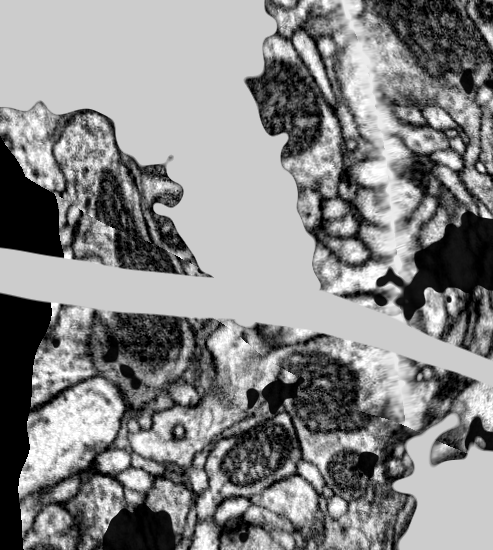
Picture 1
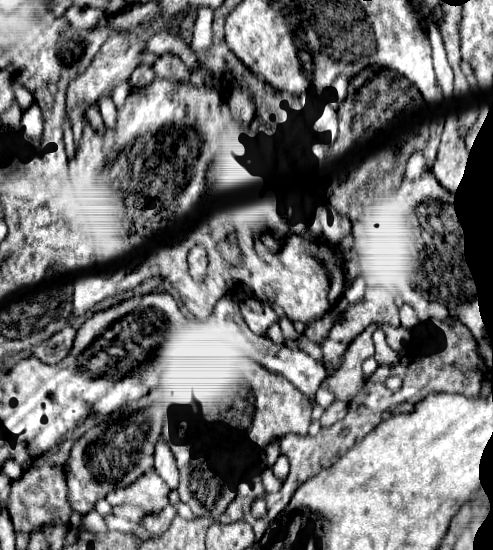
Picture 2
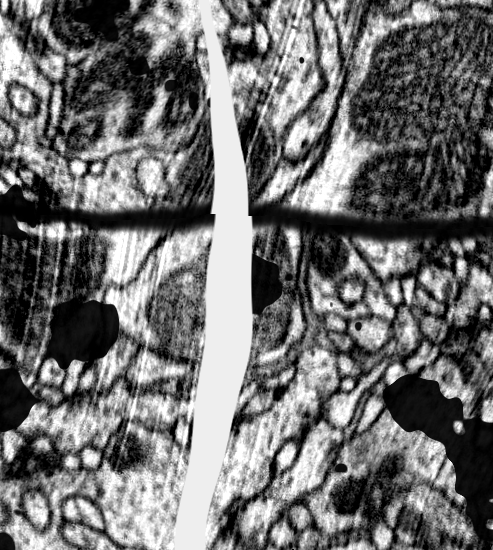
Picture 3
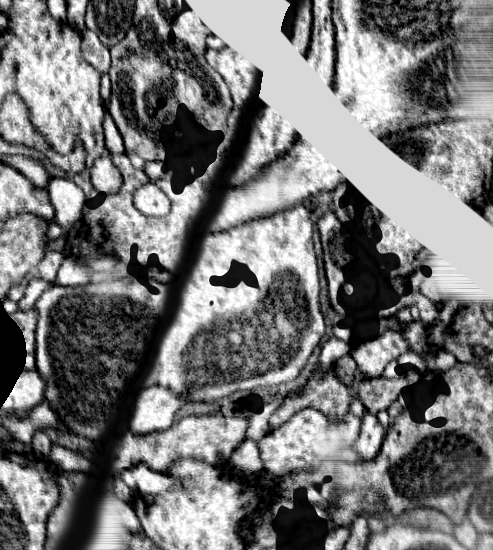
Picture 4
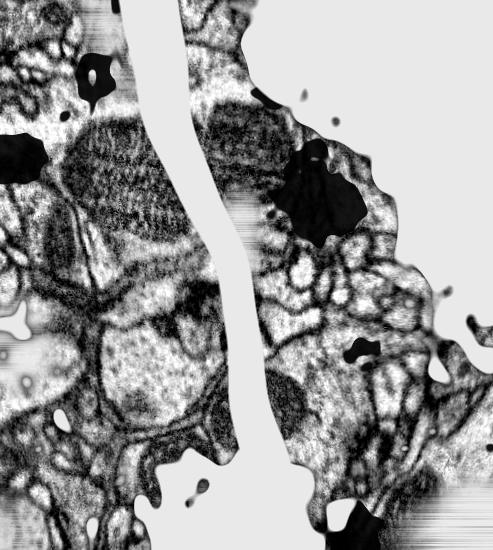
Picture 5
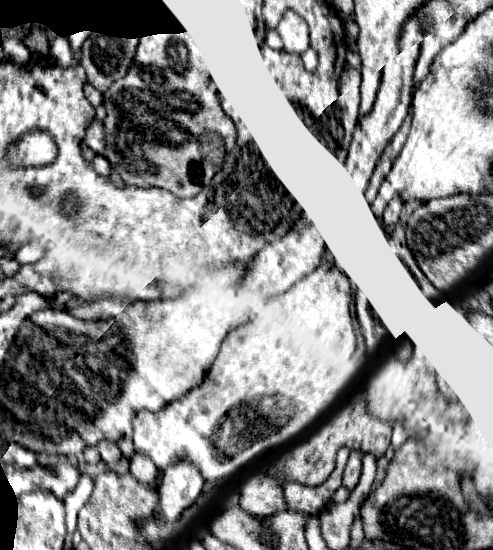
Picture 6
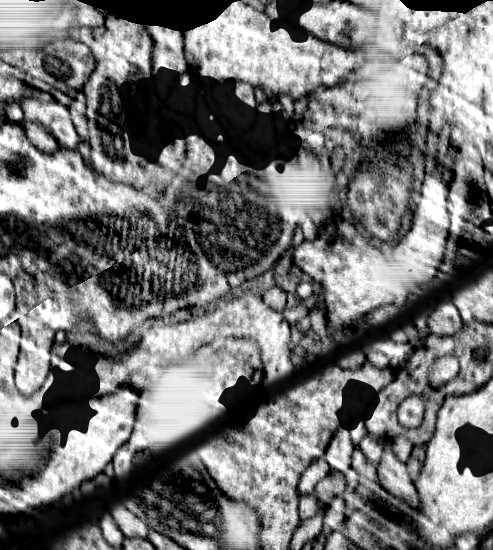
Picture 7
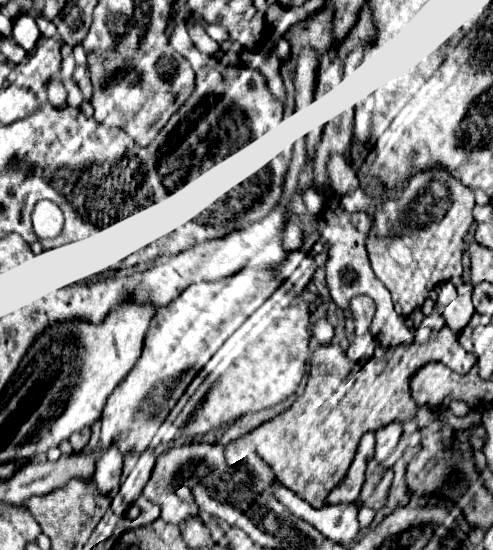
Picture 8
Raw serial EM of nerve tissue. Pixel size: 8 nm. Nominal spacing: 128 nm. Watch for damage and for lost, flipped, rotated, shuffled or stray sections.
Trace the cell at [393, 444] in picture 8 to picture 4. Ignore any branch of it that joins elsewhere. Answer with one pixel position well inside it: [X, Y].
[372, 435]

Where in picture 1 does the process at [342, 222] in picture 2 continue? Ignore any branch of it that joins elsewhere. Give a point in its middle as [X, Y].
[409, 114]

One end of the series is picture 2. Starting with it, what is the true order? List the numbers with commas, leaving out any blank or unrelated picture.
2, 1, 5, 7, 8, 6, 4, 3

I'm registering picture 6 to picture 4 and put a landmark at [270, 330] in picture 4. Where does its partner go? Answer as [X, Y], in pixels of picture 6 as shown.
[319, 393]

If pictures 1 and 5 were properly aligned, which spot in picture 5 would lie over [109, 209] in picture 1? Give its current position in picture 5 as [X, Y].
[57, 235]

